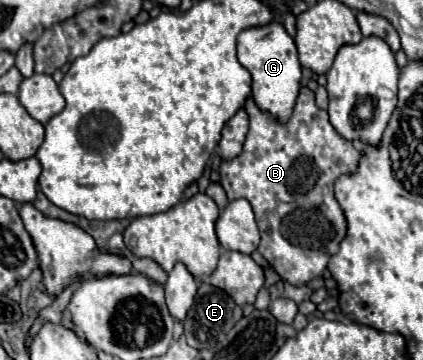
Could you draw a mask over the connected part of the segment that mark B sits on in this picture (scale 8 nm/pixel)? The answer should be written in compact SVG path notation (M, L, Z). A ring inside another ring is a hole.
M306 86L300 88L292 116L284 124L280 124L270 112L256 108L252 96L246 100L244 108L250 116L250 130L240 156L232 160L222 160L220 184L226 190L228 200L246 198L250 202L262 236L258 244L258 252L268 260L268 264L278 272L282 280L294 286L304 286L312 278L322 276L322 272L328 266L328 256L338 252L338 246L346 236L346 220L334 198L334 180L340 174L348 174L356 168L360 152L352 146L352 142L344 140L332 128L328 120L328 112L316 106L314 92Z

